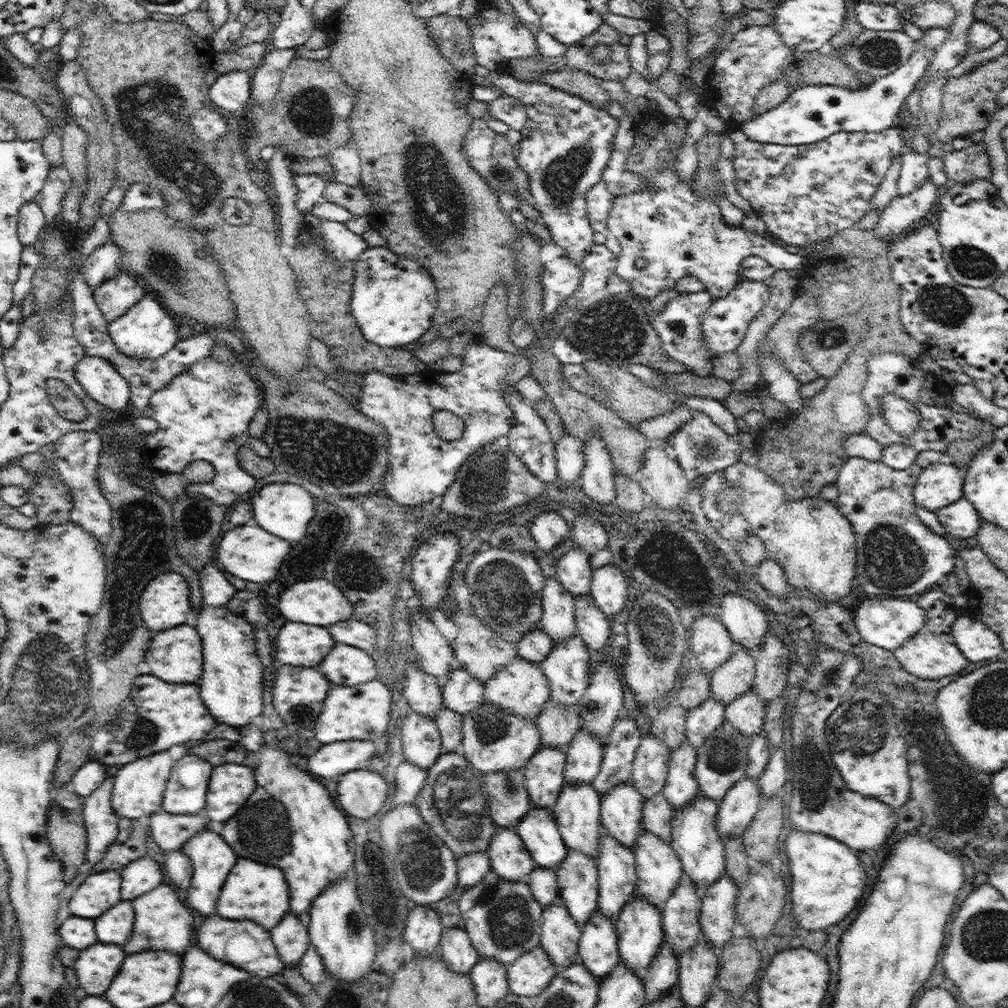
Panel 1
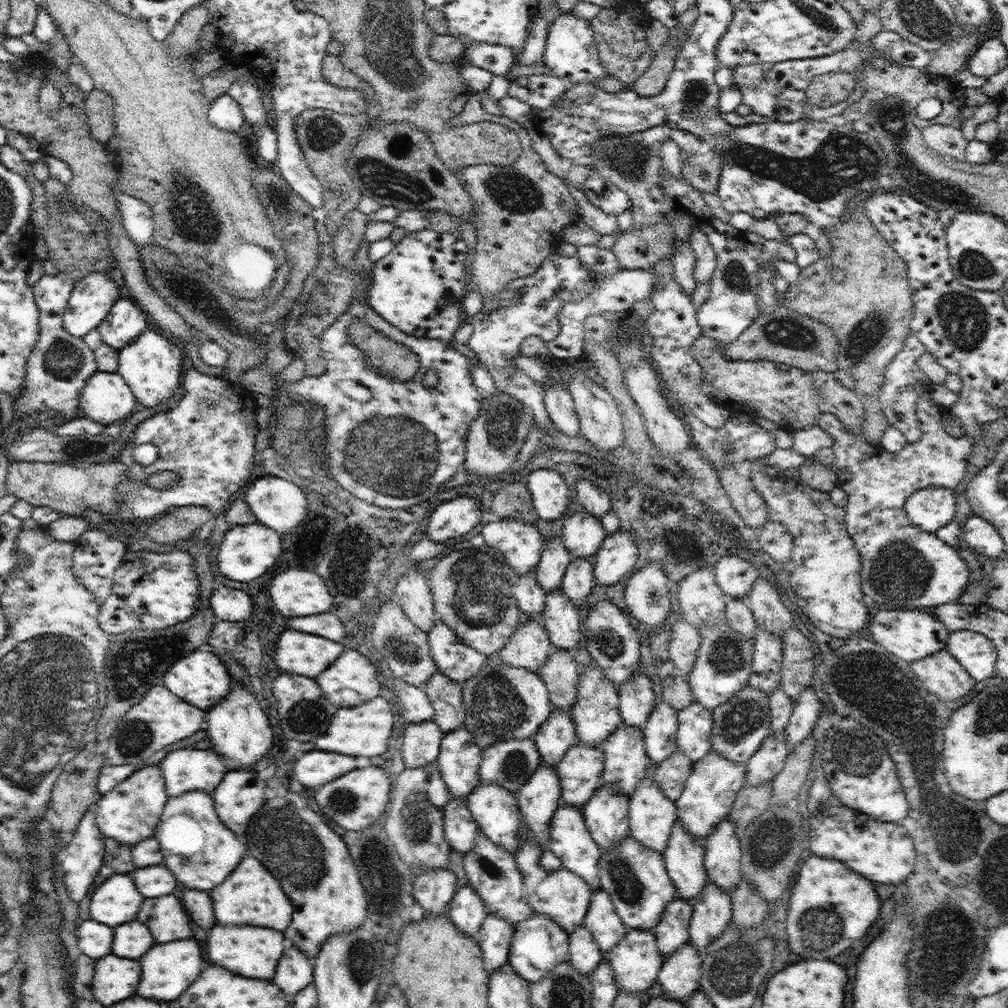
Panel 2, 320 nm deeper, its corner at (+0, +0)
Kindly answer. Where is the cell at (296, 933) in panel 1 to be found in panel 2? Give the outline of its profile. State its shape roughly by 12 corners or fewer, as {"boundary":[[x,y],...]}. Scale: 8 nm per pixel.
{"boundary":[[285,948],[272,981],[295,996],[313,982],[313,966]]}

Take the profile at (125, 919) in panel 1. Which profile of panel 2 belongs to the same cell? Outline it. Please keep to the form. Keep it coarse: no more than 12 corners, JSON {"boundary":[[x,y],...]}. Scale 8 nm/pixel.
{"boundary":[[138,919],[114,926],[111,954],[138,960],[154,946]]}

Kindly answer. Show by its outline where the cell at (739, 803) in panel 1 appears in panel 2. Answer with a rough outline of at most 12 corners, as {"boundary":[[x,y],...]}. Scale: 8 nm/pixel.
{"boundary":[[770,733],[747,762],[746,785],[772,781],[789,755]]}

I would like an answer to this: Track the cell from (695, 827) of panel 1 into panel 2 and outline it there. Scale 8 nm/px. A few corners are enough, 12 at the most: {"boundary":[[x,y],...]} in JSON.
{"boundary":[[711,750],[693,764],[677,818],[705,840],[729,816],[747,763]]}

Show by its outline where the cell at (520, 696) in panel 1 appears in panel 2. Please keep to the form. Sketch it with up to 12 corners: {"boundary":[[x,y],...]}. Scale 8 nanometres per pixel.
{"boundary":[[523,615],[498,651],[540,672],[554,648],[542,620]]}

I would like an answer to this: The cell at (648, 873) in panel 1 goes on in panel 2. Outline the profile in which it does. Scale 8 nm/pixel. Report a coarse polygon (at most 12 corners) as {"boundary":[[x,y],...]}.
{"boundary":[[648,772],[629,798],[629,834],[665,851],[677,806]]}

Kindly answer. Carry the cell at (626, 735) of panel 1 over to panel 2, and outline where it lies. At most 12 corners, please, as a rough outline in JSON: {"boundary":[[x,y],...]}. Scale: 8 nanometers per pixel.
{"boundary":[[636,672],[617,687],[625,725],[641,729],[656,705],[652,683]]}

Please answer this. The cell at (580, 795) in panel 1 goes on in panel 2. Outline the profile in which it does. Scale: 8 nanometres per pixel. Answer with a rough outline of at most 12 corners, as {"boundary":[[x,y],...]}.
{"boundary":[[576,744],[555,766],[562,802],[582,811],[605,754]]}

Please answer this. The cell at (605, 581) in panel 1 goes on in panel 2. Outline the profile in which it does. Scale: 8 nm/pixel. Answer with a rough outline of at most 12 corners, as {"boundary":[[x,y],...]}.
{"boundary":[[631,532],[606,536],[594,555],[598,585],[616,584],[635,570]]}

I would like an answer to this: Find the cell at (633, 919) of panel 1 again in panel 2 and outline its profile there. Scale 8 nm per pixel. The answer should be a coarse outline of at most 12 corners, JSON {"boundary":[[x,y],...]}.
{"boundary":[[632,835],[602,852],[601,888],[629,929],[676,898],[662,853]]}

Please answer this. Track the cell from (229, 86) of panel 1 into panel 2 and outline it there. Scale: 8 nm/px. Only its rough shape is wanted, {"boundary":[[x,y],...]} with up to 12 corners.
{"boundary":[[228,93],[211,101],[208,121],[237,133],[242,108]]}

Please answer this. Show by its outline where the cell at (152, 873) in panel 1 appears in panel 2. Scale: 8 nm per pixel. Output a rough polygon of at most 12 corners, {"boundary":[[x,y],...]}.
{"boundary":[[163,864],[134,870],[145,898],[174,892],[176,877]]}

